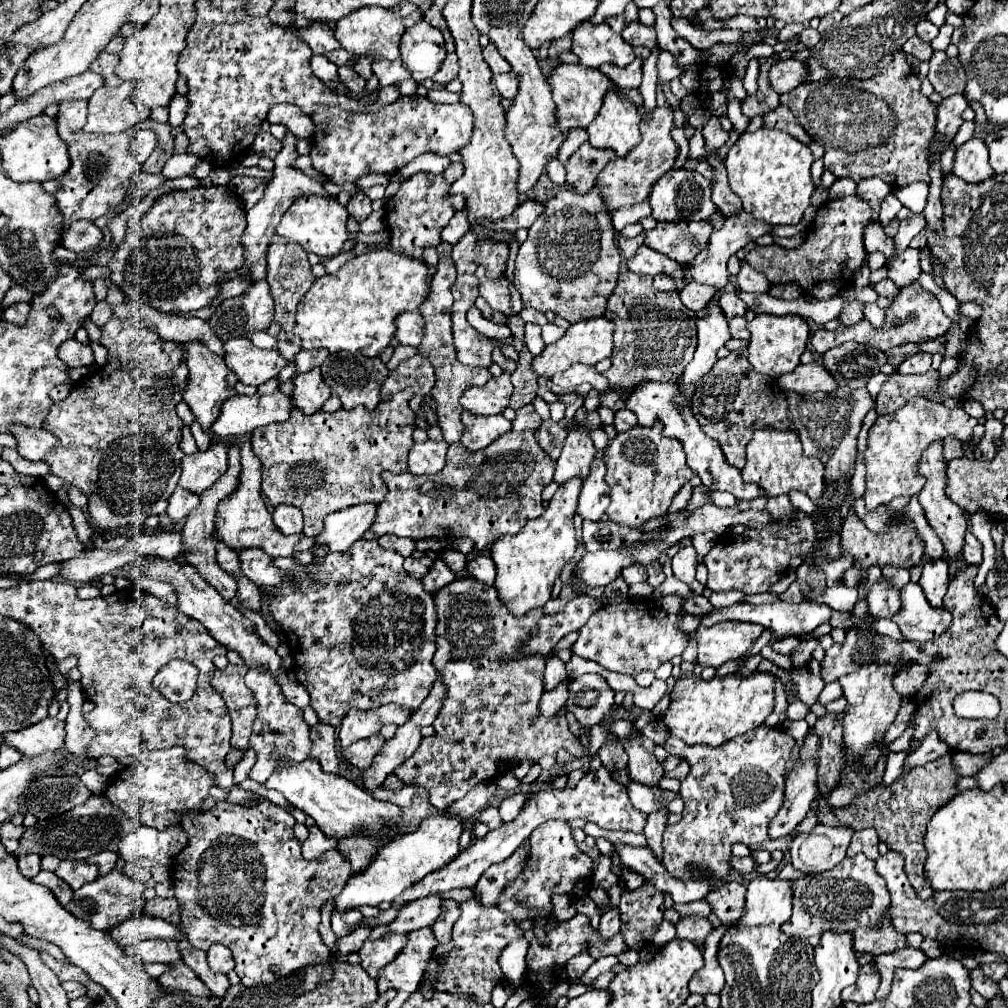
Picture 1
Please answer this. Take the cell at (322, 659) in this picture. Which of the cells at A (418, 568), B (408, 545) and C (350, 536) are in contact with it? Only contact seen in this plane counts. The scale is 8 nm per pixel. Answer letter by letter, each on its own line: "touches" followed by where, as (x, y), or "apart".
A: touches (407, 572)
B: touches (390, 548)
C: touches (338, 551)

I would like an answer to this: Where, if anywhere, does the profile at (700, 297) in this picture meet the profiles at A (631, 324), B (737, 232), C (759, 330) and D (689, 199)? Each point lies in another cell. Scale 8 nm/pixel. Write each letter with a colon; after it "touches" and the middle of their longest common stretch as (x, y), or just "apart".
A: touches (682, 302)
B: touches (705, 285)
C: apart
D: apart

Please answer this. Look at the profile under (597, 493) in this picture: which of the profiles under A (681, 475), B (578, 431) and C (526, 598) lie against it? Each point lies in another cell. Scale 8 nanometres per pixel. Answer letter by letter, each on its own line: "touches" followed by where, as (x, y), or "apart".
A: touches (606, 482)
B: touches (590, 465)
C: touches (578, 496)

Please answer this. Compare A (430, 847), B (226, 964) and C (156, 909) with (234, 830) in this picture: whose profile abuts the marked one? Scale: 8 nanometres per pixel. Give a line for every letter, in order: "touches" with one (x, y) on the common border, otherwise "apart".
A: touches (342, 887)
B: touches (228, 948)
C: touches (179, 909)

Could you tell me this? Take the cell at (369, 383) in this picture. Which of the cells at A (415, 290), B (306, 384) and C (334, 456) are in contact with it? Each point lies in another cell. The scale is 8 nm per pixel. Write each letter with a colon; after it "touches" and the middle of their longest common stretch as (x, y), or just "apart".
A: touches (355, 353)
B: touches (324, 381)
C: touches (366, 408)

